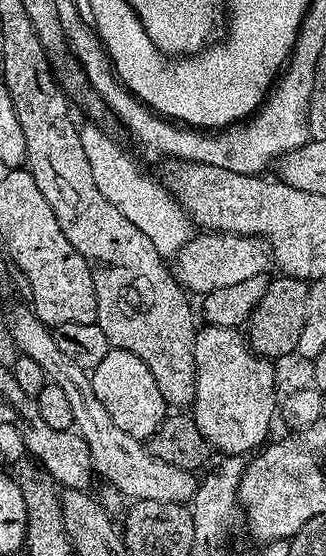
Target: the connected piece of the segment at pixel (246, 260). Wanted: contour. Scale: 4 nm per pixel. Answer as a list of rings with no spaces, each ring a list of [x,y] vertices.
[[[200,233],[179,249],[172,270],[187,292],[205,293],[237,285],[239,281],[249,281],[257,275],[266,275],[266,266],[271,266],[271,263],[270,244],[265,239],[232,233]]]

